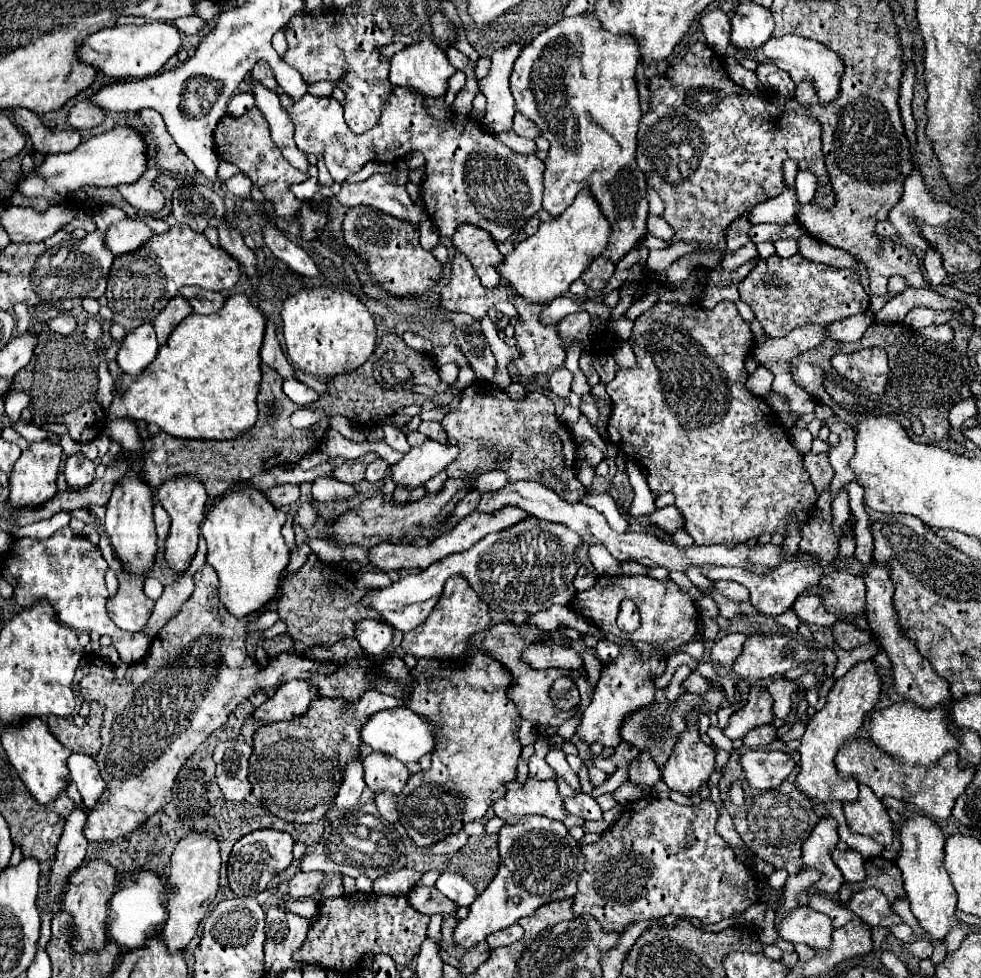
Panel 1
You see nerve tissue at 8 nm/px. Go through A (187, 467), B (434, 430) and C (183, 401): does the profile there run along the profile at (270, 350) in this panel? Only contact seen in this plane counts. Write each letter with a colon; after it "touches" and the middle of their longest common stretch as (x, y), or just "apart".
A: touches (273, 368)
B: apart
C: touches (263, 342)

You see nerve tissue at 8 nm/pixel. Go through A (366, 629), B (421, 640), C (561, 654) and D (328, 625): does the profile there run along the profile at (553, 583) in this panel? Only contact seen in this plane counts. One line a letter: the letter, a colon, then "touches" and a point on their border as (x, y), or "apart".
A: touches (388, 622)
B: touches (441, 595)
C: apart
D: touches (369, 607)

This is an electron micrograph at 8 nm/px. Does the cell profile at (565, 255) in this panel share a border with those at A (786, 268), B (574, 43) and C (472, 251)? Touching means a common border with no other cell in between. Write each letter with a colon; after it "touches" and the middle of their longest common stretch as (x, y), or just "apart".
A: apart
B: touches (604, 217)
C: touches (498, 269)

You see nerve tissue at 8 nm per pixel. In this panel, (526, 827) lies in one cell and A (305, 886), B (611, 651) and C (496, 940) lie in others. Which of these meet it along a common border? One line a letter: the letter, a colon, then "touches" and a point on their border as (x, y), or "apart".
A: apart
B: apart
C: touches (501, 929)

